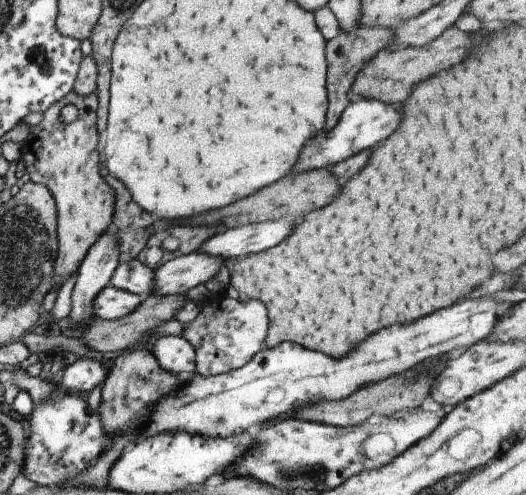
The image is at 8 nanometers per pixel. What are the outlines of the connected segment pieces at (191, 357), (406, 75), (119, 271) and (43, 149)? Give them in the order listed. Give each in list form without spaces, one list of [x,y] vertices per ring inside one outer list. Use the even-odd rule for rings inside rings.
[[[162,336],[150,346],[158,364],[167,372],[192,376],[196,371],[194,346],[184,336]]]
[[[448,27],[442,36],[437,36],[421,47],[410,45],[396,48],[396,50],[382,49],[356,75],[351,86],[350,98],[374,99],[389,105],[394,104],[394,102],[404,102],[408,98],[408,94],[412,92],[412,86],[416,82],[426,80],[428,76],[432,76],[440,70],[452,68],[468,54],[470,48],[472,48],[472,42],[470,42],[470,36],[466,32]]]
[[[130,260],[128,264],[119,264],[109,285],[145,298],[154,292],[154,271],[140,260]]]
[[[72,89],[70,94],[66,94],[60,102],[56,102],[54,106],[50,106],[44,112],[44,118],[42,118],[42,122],[38,126],[30,127],[30,136],[22,144],[24,148],[20,163],[24,164],[25,167],[22,172],[28,173],[32,182],[46,186],[56,204],[58,256],[56,256],[54,268],[52,268],[53,290],[60,290],[62,284],[66,282],[66,278],[78,271],[80,264],[86,257],[86,253],[98,240],[98,237],[102,233],[106,233],[106,230],[113,229],[115,190],[104,180],[103,174],[100,172],[102,137],[99,136],[99,130],[97,129],[98,109],[99,98],[96,91],[81,95]],[[70,104],[78,107],[79,116],[75,122],[65,124],[59,120],[60,113],[65,106]]]

